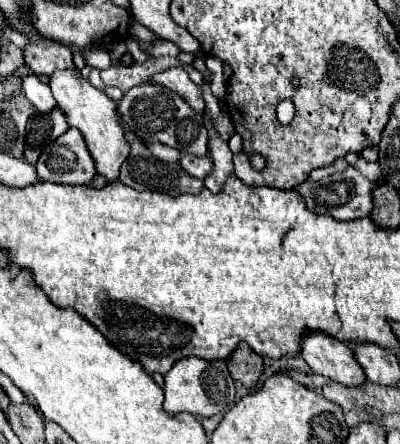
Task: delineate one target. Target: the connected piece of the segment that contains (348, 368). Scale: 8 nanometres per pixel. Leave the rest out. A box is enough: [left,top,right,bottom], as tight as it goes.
[300,330,366,386]

